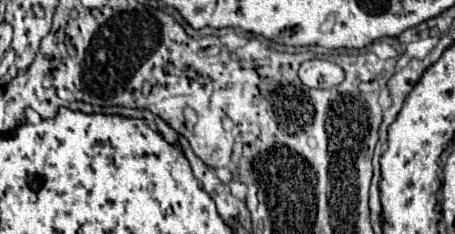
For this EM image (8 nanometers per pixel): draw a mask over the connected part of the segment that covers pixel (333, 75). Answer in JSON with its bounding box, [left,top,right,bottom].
[300,59,344,87]

